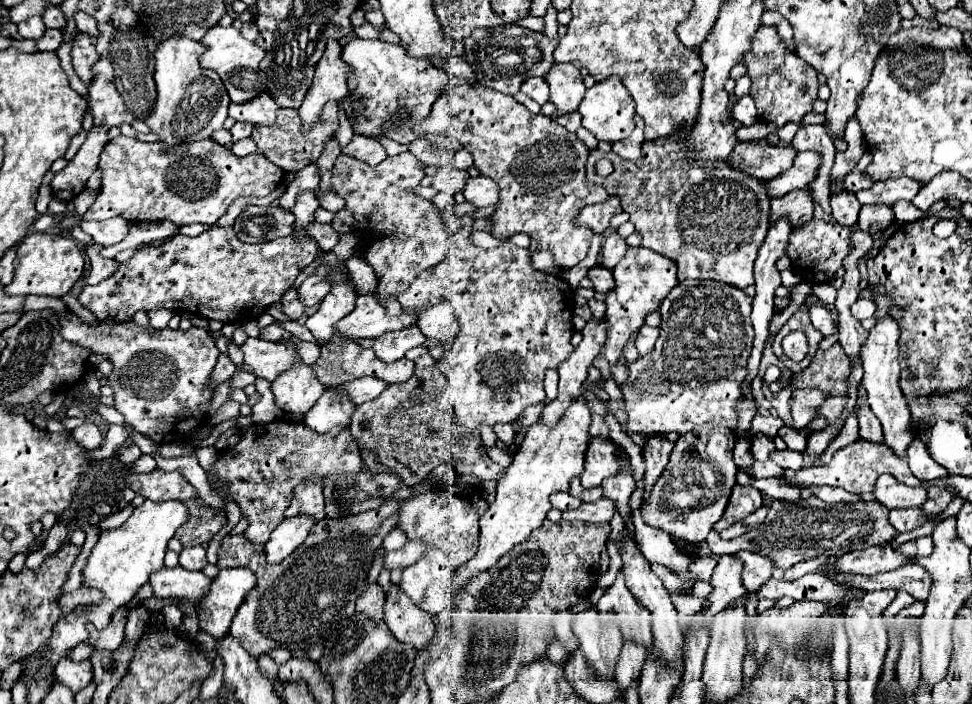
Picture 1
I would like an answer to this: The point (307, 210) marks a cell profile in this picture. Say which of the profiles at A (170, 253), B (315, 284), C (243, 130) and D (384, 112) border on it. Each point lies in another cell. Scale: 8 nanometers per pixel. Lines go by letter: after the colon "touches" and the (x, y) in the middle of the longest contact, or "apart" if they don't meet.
A: touches (298, 238)
B: apart
C: apart
D: apart

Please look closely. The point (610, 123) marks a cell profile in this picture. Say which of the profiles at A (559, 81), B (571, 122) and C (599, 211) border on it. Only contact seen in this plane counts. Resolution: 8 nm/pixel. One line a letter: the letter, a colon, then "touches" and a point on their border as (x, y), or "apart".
A: touches (581, 100)
B: touches (581, 117)
C: apart

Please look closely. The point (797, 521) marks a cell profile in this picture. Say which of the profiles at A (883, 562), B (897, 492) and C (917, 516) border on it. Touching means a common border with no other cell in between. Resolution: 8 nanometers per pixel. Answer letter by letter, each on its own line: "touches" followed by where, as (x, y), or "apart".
A: touches (862, 549)
B: touches (883, 504)
C: touches (891, 524)

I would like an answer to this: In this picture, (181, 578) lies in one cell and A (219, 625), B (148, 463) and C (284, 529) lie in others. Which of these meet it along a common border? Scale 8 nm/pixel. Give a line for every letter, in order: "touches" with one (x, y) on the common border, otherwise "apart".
A: touches (206, 593)
B: apart
C: apart

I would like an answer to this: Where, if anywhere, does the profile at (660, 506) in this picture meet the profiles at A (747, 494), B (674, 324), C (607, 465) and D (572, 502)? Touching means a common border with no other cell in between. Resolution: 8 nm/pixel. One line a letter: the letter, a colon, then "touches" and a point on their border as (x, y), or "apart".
A: touches (725, 508)
B: touches (708, 422)
C: apart
D: apart

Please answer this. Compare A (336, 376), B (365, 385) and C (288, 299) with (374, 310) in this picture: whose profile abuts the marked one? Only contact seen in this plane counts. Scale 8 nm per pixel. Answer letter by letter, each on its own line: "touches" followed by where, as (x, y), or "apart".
A: touches (346, 337)
B: apart
C: apart

